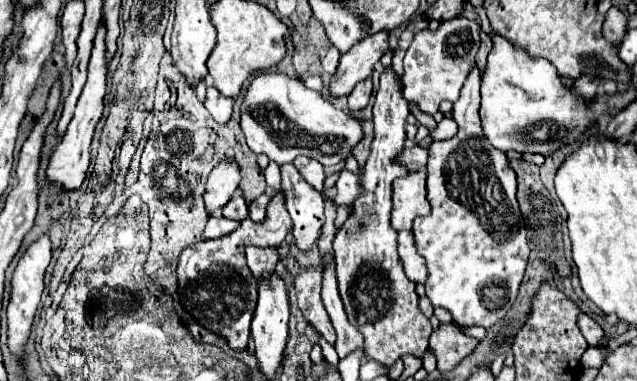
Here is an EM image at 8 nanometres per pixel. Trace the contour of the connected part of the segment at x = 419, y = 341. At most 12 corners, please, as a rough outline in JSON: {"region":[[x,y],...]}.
{"region":[[393,69],[373,105],[365,193],[333,241],[365,355],[423,357],[433,331],[391,227],[409,115]]}

